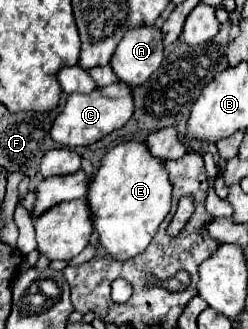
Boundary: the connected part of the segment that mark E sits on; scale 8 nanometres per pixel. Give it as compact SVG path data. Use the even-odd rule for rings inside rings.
M124 141L112 147L100 161L88 189L88 201L94 213L94 229L100 235L100 247L116 259L132 259L148 247L158 225L170 211L172 183L164 161L148 151L144 141Z

